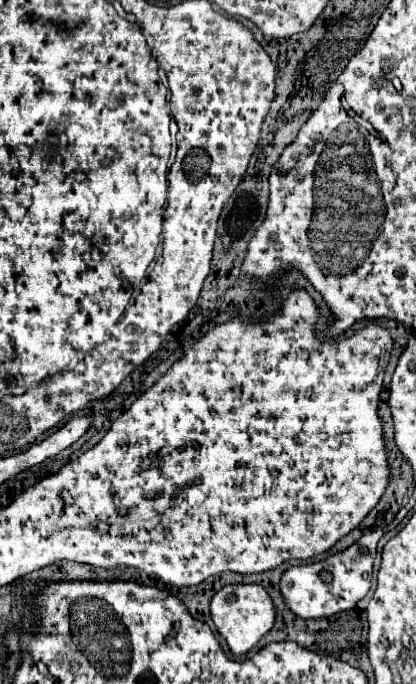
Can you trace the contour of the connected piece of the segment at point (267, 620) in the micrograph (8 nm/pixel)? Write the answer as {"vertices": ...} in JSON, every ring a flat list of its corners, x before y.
{"vertices":[[226,585,210,603,210,615,218,633,226,639,234,655,246,655,274,625,274,603,260,585]]}

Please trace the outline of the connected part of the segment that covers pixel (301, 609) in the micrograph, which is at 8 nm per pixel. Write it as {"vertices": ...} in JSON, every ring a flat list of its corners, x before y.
{"vertices":[[374,529,372,533,362,535,348,549,344,549,336,555,330,555,324,561,296,565,296,567,290,567,288,571,284,571,284,575,280,579,280,593,284,597,286,607,300,619,332,617,340,611,356,607,356,603,370,589,370,575,372,575,372,563,376,557,376,545,384,533,384,529]]}

